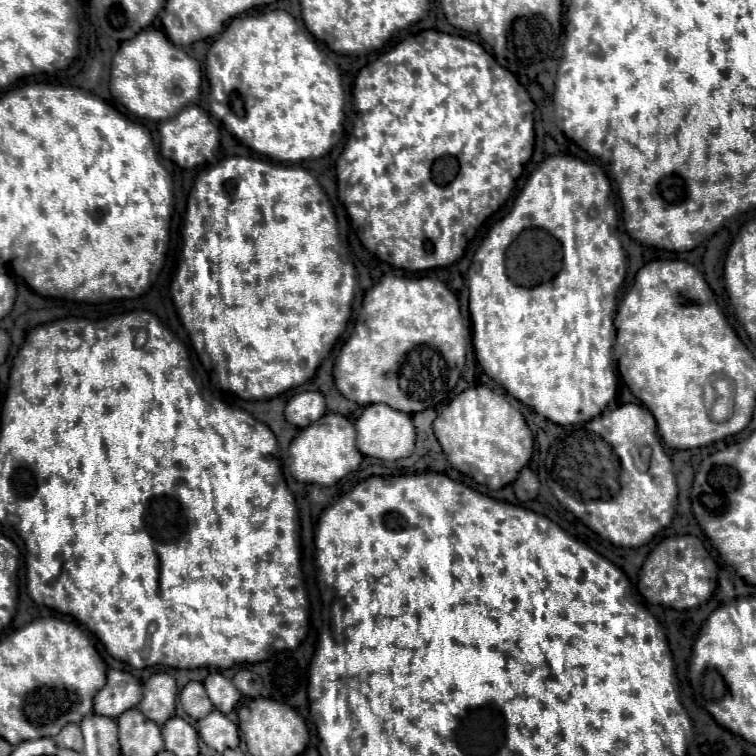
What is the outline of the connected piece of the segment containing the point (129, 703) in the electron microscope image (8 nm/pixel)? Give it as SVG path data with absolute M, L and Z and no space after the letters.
M107 670L107 684L95 696L95 714L117 718L121 712L141 702L141 682L129 672Z

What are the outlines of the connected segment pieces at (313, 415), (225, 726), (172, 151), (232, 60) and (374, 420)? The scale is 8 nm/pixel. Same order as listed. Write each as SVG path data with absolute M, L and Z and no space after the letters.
M299 392L285 408L285 418L297 428L305 428L317 422L325 414L325 398L321 392Z
M213 710L209 716L199 720L199 738L215 748L217 752L223 752L225 748L237 748L239 746L239 730L237 726L221 712Z
M199 106L183 108L175 118L161 122L161 156L175 162L181 168L207 166L213 160L213 152L219 146L219 128L211 122L209 114Z
M285 10L259 16L239 16L207 52L207 78L211 84L209 112L223 122L225 130L251 150L275 162L299 162L325 156L343 136L345 92L335 62L319 50L315 38L301 30Z
M387 404L365 406L361 416L355 420L355 428L357 428L357 448L365 456L373 456L379 460L399 460L407 458L415 448L413 418L405 412L389 408Z

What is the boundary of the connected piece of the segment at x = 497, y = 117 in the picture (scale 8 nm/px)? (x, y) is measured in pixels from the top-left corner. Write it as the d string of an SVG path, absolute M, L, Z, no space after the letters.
M425 30L419 34L413 34L397 43L388 51L384 52L371 64L367 64L357 80L352 90L352 104L345 105L346 115L363 115L357 121L358 132L363 134L351 134L343 150L343 154L337 158L337 190L339 198L347 208L347 214L351 218L351 224L361 240L361 244L373 252L379 260L411 270L411 272L421 272L421 270L431 270L431 268L443 268L451 266L457 262L463 252L467 242L477 234L479 226L491 216L496 214L512 195L516 183L520 178L527 160L532 157L534 148L534 120L533 120L533 100L529 98L527 90L517 82L509 70L499 66L491 54L485 52L485 48L469 38L463 36L453 36L437 30Z

